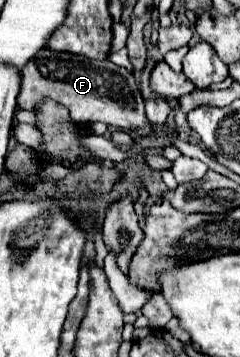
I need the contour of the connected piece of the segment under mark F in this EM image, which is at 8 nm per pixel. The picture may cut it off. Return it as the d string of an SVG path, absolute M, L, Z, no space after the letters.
M41 49L41 53L37 53L37 57L33 57L33 61L29 61L23 69L23 87L17 103L21 109L35 111L37 105L47 99L67 107L75 123L83 125L89 121L101 121L109 127L133 129L139 135L151 135L151 125L145 117L145 103L133 73L109 59L89 59L85 55Z

